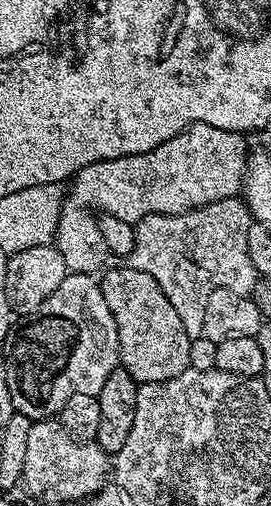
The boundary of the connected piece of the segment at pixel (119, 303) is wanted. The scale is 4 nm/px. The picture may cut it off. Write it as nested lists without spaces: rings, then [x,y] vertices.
[[[130,267],[110,269],[102,274],[101,284],[105,303],[109,303],[109,311],[113,311],[117,323],[121,368],[129,371],[134,381],[144,385],[168,381],[190,369],[192,337],[185,335],[185,327],[177,316],[177,310],[169,299],[165,299],[165,291],[157,287],[157,279],[153,279],[153,275],[145,275],[145,271]]]

